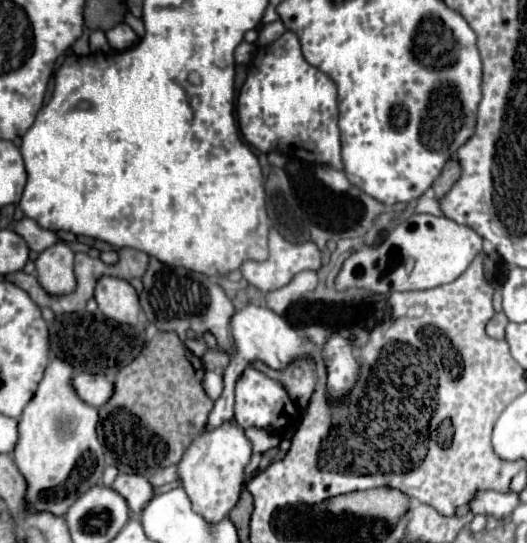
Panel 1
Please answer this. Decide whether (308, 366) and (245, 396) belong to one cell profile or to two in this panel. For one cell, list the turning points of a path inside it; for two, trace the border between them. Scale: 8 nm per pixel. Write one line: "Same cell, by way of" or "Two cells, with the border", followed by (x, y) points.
Two cells, with the border (249, 366), (265, 373), (270, 379), (279, 381), (284, 386), (290, 399), (295, 403), (297, 409)

